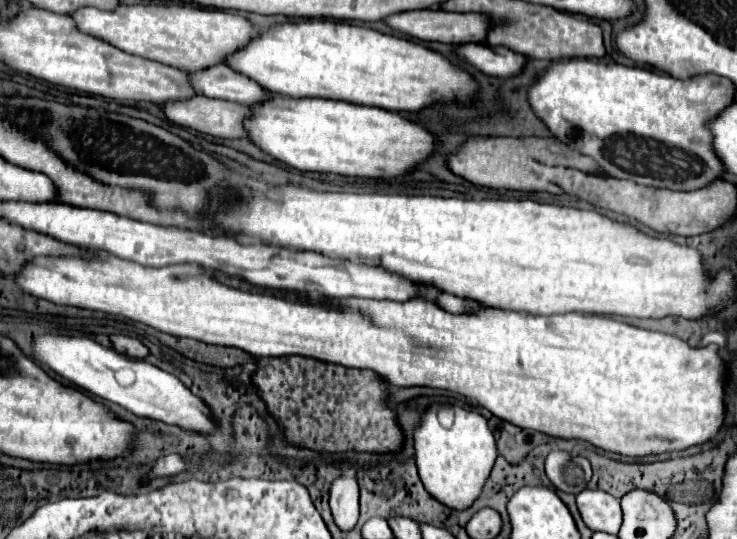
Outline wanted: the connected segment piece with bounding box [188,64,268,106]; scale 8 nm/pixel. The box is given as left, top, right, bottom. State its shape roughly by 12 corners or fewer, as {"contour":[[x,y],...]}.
{"contour":[[226,64],[188,76],[194,92],[248,106],[268,96]]}

